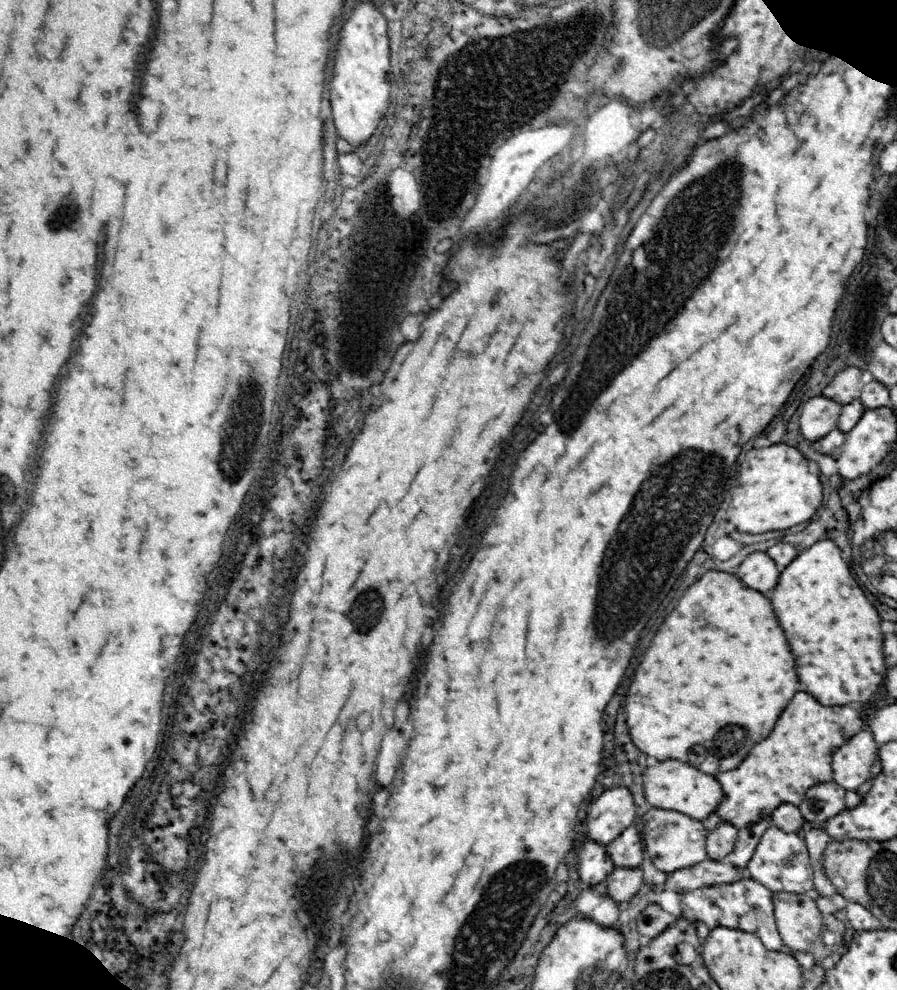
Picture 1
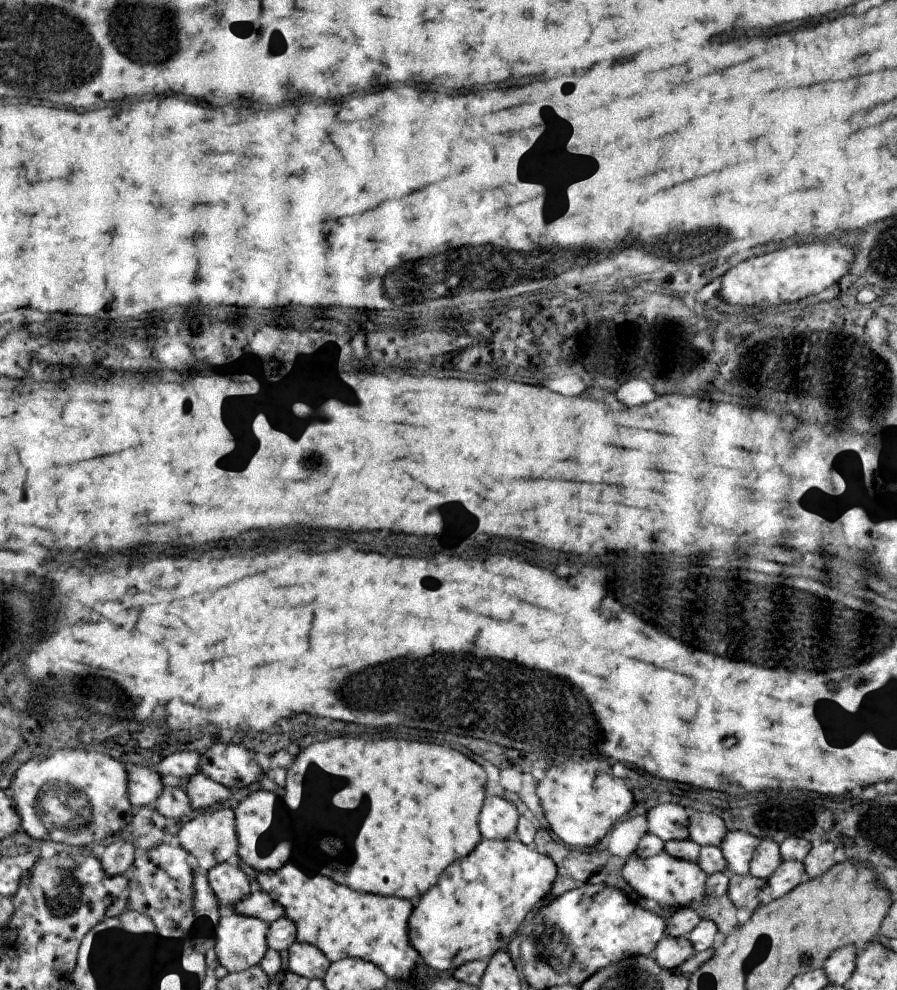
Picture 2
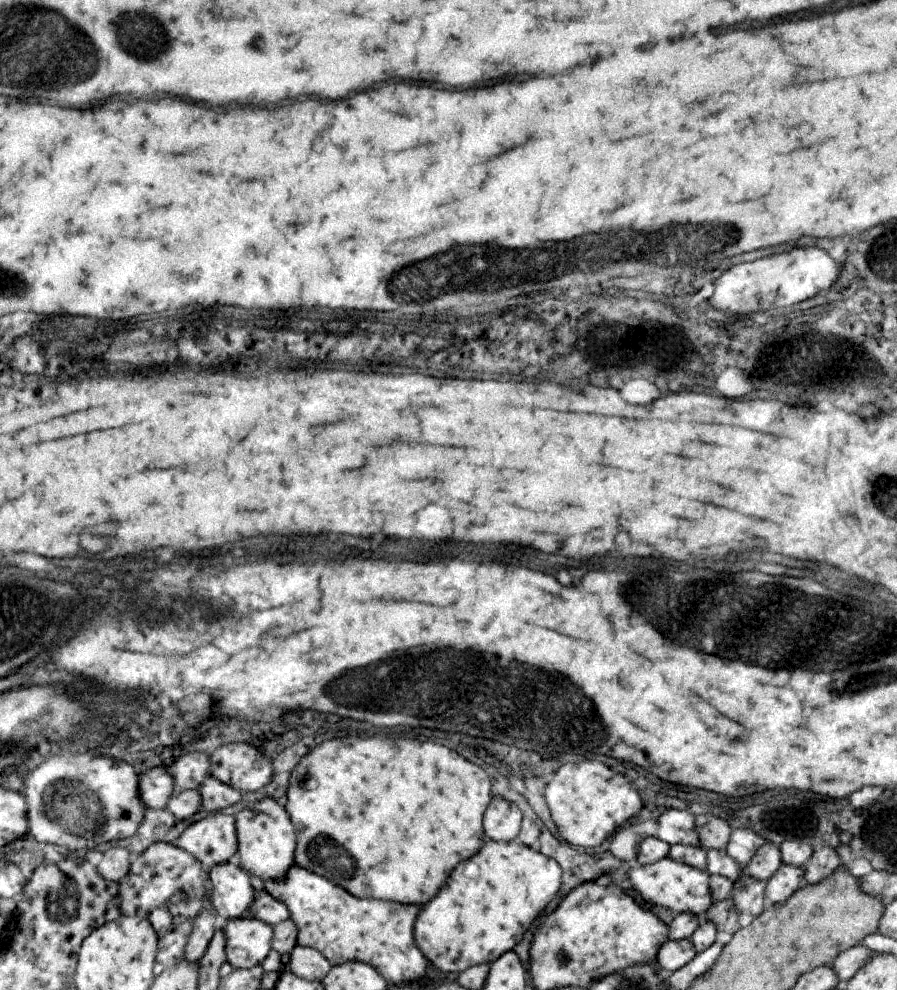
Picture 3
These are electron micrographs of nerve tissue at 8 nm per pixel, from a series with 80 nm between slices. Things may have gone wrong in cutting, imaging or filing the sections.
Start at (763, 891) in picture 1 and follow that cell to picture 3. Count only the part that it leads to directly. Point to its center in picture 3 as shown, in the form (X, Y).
(167, 885)

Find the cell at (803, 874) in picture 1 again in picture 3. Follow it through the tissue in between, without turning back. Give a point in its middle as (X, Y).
(248, 941)

